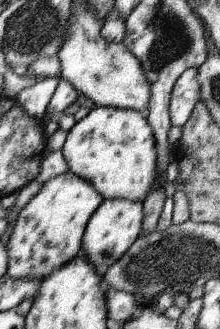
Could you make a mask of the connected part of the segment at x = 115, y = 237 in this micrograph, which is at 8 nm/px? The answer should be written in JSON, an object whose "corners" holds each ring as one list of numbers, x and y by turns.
{"corners":[[103,200,85,226,81,254,95,270,103,272,109,266,113,266,131,248,131,244,141,236,141,224,143,224,143,204,141,202]]}

